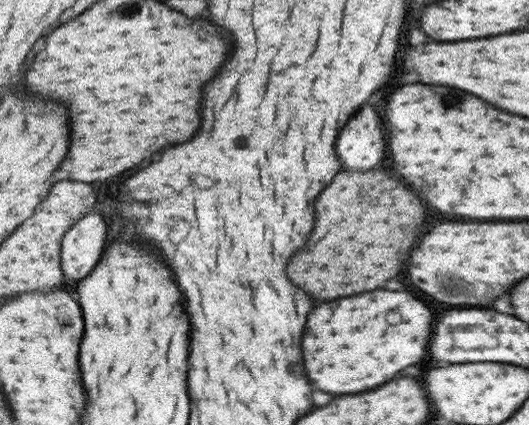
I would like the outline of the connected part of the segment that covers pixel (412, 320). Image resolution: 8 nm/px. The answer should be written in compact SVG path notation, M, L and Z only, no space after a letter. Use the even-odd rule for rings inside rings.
M373 290L331 300L315 308L311 320L307 320L303 360L317 390L331 394L365 392L395 378L403 368L417 364L427 354L431 326L431 310L407 292ZM389 312L401 312L403 320L395 326L387 324L385 316Z

